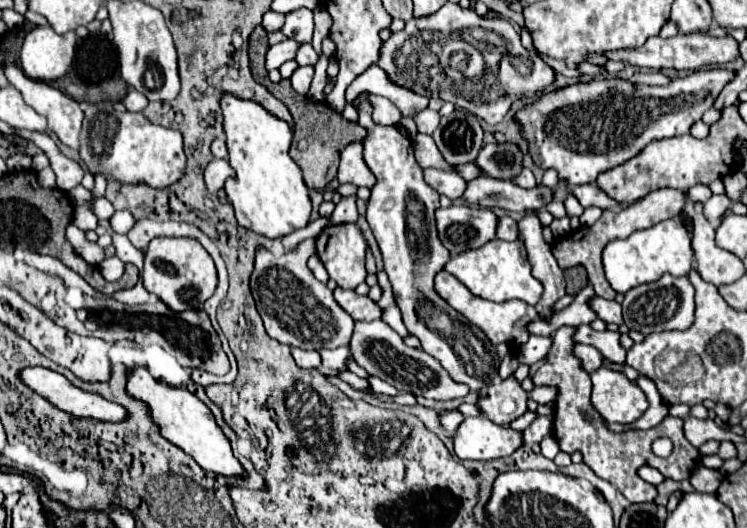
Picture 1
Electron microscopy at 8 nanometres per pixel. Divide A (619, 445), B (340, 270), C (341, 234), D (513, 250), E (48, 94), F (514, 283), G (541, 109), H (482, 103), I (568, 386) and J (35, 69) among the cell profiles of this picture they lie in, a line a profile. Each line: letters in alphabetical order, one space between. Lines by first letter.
A I
B C
D F
E
G
H
J

